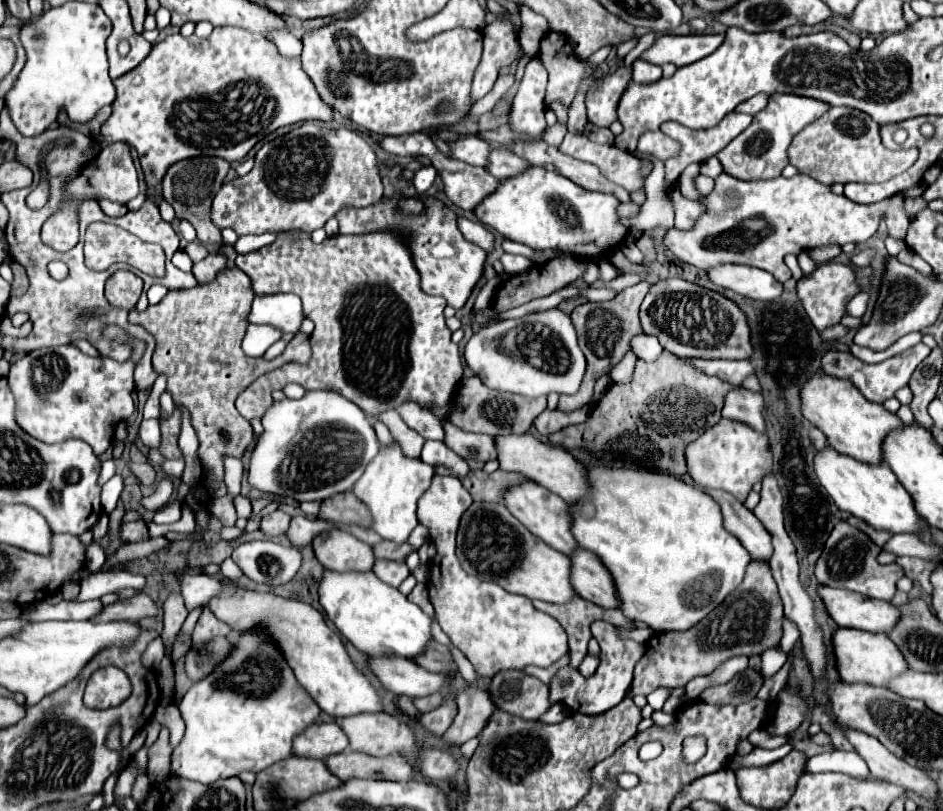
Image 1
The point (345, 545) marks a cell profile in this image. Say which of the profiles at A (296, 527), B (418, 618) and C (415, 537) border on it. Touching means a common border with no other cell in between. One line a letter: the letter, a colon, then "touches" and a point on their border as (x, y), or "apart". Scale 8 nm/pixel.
A: touches (320, 533)
B: touches (347, 571)
C: apart

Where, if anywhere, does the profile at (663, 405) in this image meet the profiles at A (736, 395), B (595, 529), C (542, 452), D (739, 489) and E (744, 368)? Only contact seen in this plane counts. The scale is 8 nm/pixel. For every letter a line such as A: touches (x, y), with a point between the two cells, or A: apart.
A: touches (723, 401)
B: touches (658, 472)
C: touches (555, 444)
D: touches (693, 440)
E: touches (708, 374)

